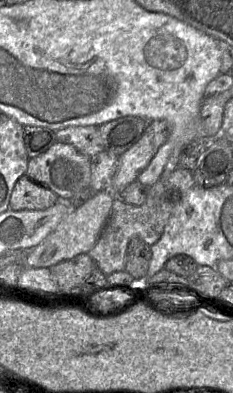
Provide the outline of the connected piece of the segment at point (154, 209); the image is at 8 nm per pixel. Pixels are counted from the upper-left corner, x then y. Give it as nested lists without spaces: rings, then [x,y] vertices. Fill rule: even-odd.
[[[176,168],[166,179],[159,179],[148,187],[147,199],[141,206],[125,202],[115,195],[110,217],[97,242],[88,252],[90,257],[106,275],[125,270],[128,244],[132,239],[140,239],[151,246],[156,243],[164,228],[185,194],[196,185],[193,173],[185,168]]]

